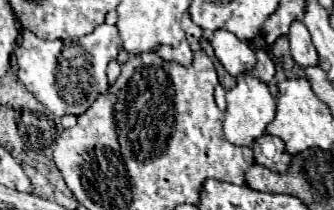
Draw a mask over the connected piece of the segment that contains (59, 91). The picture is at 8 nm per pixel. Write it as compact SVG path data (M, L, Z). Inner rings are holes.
M100 24L92 34L82 36L78 42L64 44L62 40L42 40L30 30L24 30L22 44L16 48L18 58L18 78L34 98L48 108L54 116L84 114L92 102L108 90L106 66L110 60L116 60L122 50L122 42L116 26Z

